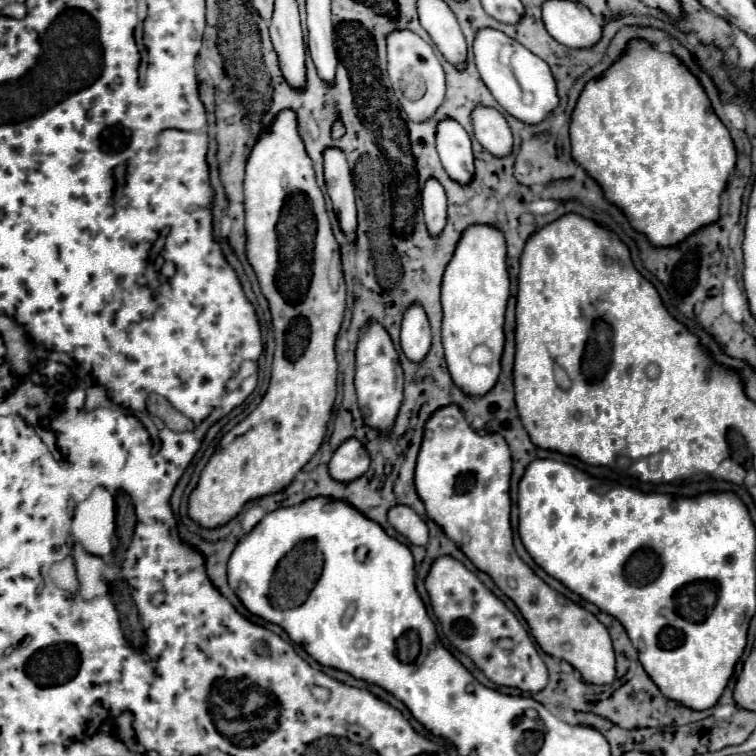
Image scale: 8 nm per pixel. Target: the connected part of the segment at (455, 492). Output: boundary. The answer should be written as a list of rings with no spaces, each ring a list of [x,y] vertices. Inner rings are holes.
[[[456,405],[438,409],[426,423],[414,479],[426,515],[442,527],[446,537],[476,569],[490,575],[496,587],[516,603],[544,653],[568,661],[582,673],[586,683],[608,685],[616,677],[616,669],[606,627],[592,613],[548,587],[514,551],[510,529],[510,473],[512,461],[504,439],[496,433],[478,435]]]

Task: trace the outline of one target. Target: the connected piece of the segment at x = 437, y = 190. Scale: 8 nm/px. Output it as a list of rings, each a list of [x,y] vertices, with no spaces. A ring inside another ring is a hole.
[[[436,179],[426,181],[424,191],[422,191],[422,209],[424,209],[424,221],[428,227],[428,233],[432,237],[440,235],[444,231],[446,223],[446,193],[442,185]]]

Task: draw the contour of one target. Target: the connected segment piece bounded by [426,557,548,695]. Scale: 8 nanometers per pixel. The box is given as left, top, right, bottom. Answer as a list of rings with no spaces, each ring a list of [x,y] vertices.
[[[452,557],[436,559],[426,577],[426,589],[430,595],[432,611],[440,621],[446,639],[460,653],[468,655],[490,681],[496,685],[528,691],[532,695],[546,687],[548,671],[528,631],[520,625],[516,615],[508,611],[508,607],[460,561]]]

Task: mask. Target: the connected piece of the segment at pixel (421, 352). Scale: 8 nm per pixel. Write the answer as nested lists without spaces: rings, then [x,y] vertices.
[[[414,303],[404,313],[402,333],[400,333],[402,351],[406,353],[406,357],[412,363],[420,363],[426,357],[426,353],[430,351],[430,341],[432,341],[432,335],[430,335],[428,317],[426,317],[422,305]]]

